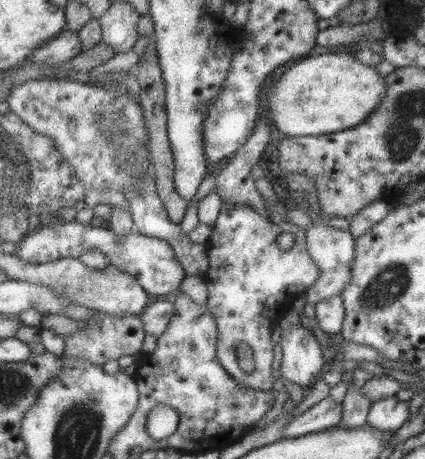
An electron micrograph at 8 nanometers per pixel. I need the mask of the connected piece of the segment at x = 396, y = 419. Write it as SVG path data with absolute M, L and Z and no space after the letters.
M394 396L372 402L366 418L372 430L381 432L397 430L409 419L408 403L399 401Z

